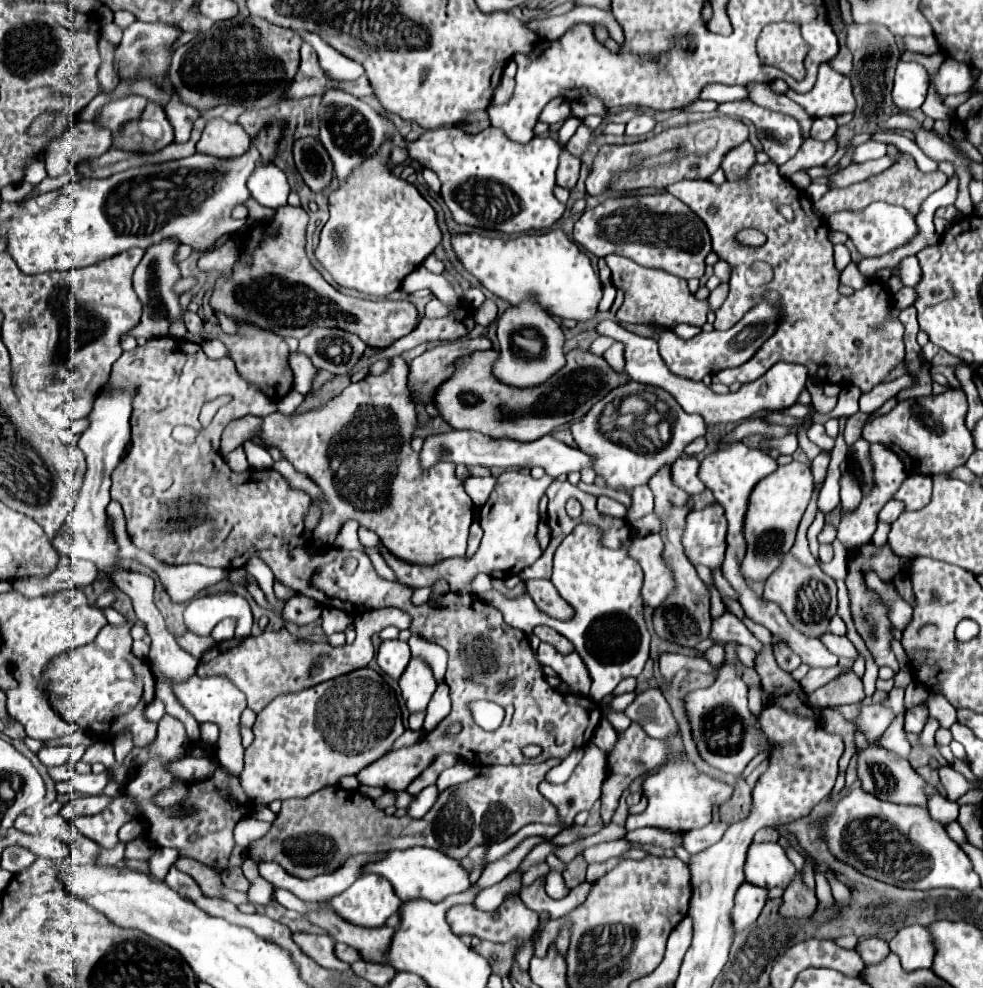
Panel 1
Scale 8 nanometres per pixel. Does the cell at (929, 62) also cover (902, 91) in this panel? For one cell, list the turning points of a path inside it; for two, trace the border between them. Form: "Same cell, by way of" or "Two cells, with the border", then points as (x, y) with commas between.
Two cells, with the border (900, 61), (915, 61), (921, 63), (928, 70), (928, 73), (930, 73), (930, 75)

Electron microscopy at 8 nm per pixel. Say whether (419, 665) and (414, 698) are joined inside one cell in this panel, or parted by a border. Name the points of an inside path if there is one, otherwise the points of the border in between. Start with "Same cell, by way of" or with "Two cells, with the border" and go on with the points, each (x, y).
Same cell, by way of (419, 690)

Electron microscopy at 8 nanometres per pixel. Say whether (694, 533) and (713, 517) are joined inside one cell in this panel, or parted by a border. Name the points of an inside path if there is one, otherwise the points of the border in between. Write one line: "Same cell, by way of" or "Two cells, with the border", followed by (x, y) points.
Same cell, by way of (702, 525)

